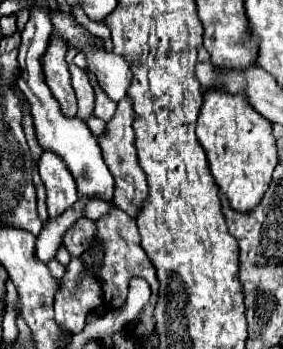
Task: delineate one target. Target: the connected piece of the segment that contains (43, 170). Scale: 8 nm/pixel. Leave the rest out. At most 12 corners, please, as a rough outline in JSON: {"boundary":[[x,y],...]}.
{"boundary":[[43,152],[39,174],[49,218],[79,198],[71,172],[57,154]]}

